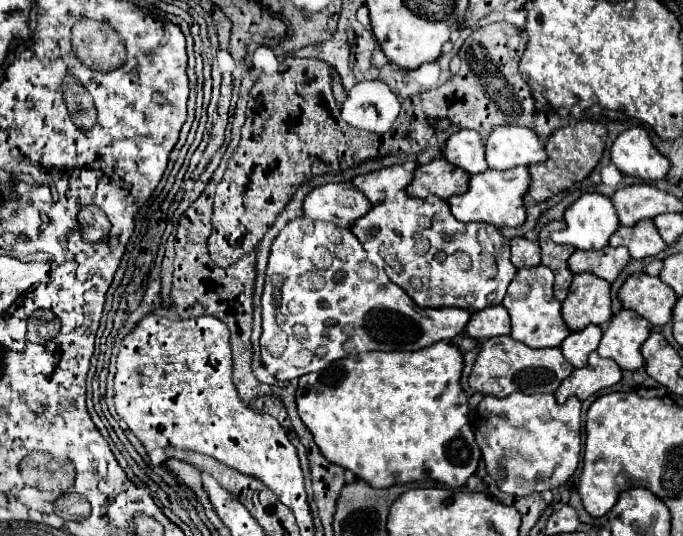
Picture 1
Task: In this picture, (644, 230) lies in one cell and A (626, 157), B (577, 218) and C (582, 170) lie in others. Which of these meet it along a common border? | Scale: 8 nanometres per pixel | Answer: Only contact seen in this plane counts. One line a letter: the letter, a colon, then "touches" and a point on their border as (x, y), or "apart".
A: apart
B: touches (613, 233)
C: apart

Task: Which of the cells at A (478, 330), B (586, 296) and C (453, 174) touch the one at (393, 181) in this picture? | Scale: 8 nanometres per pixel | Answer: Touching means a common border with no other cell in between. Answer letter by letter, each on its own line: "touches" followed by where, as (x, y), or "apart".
A: apart
B: apart
C: touches (413, 178)

